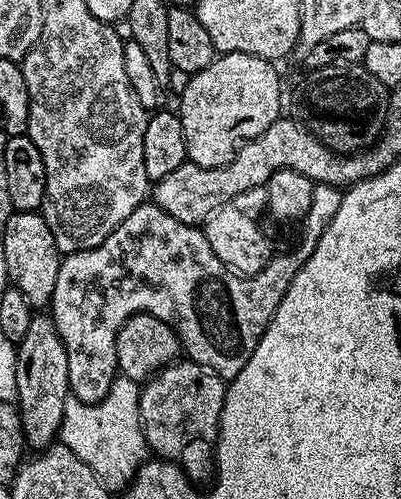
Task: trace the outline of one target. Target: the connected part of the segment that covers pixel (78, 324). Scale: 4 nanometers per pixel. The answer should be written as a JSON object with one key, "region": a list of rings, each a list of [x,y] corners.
{"region":[[[316,182],[309,212],[301,219],[300,226],[303,227],[295,247],[284,254],[276,253],[260,274],[236,274],[217,260],[198,225],[177,220],[154,204],[137,207],[100,246],[66,255],[59,264],[57,288],[53,288],[49,313],[65,344],[65,356],[69,356],[70,397],[82,402],[99,402],[110,392],[119,369],[115,348],[117,332],[123,327],[124,320],[134,314],[152,314],[157,320],[165,320],[165,324],[175,329],[182,353],[190,361],[207,367],[224,380],[235,378],[237,372],[245,368],[249,356],[253,356],[253,348],[257,348],[257,340],[261,340],[273,312],[277,312],[277,304],[281,304],[293,276],[297,276],[305,260],[313,256],[321,232],[325,232],[329,220],[337,216],[342,199],[340,187]]]}

